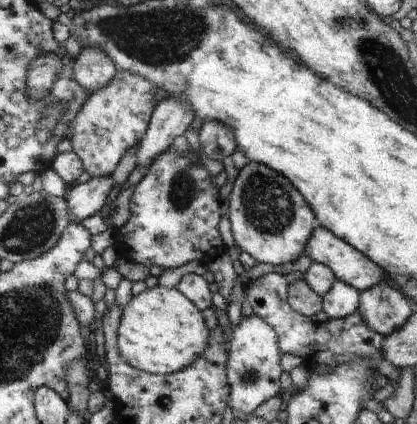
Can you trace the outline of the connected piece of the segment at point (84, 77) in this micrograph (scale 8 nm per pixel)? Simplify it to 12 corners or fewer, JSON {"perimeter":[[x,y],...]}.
{"perimeter":[[83,46],[74,74],[89,94],[109,85],[119,68],[99,46]]}

